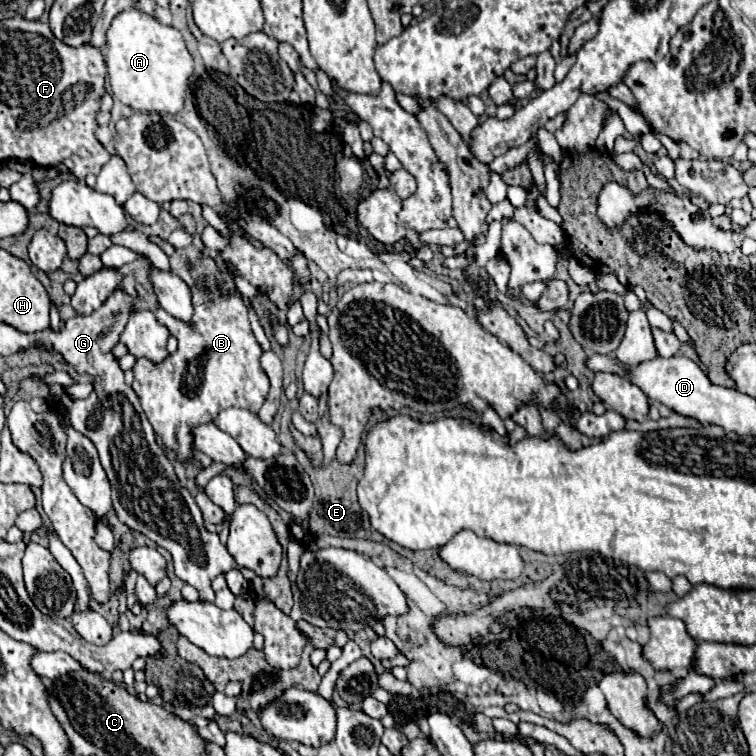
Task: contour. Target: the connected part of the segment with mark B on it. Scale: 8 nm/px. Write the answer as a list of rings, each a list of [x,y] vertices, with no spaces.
[[[192,286],[194,328],[166,314],[160,306],[156,318],[178,338],[178,350],[160,364],[140,358],[134,366],[132,388],[140,396],[142,410],[152,424],[162,448],[170,448],[180,462],[194,460],[192,428],[214,422],[230,406],[258,412],[268,394],[268,376],[260,368],[262,350],[248,320],[248,308],[238,294],[226,296],[220,290],[206,294]]]

